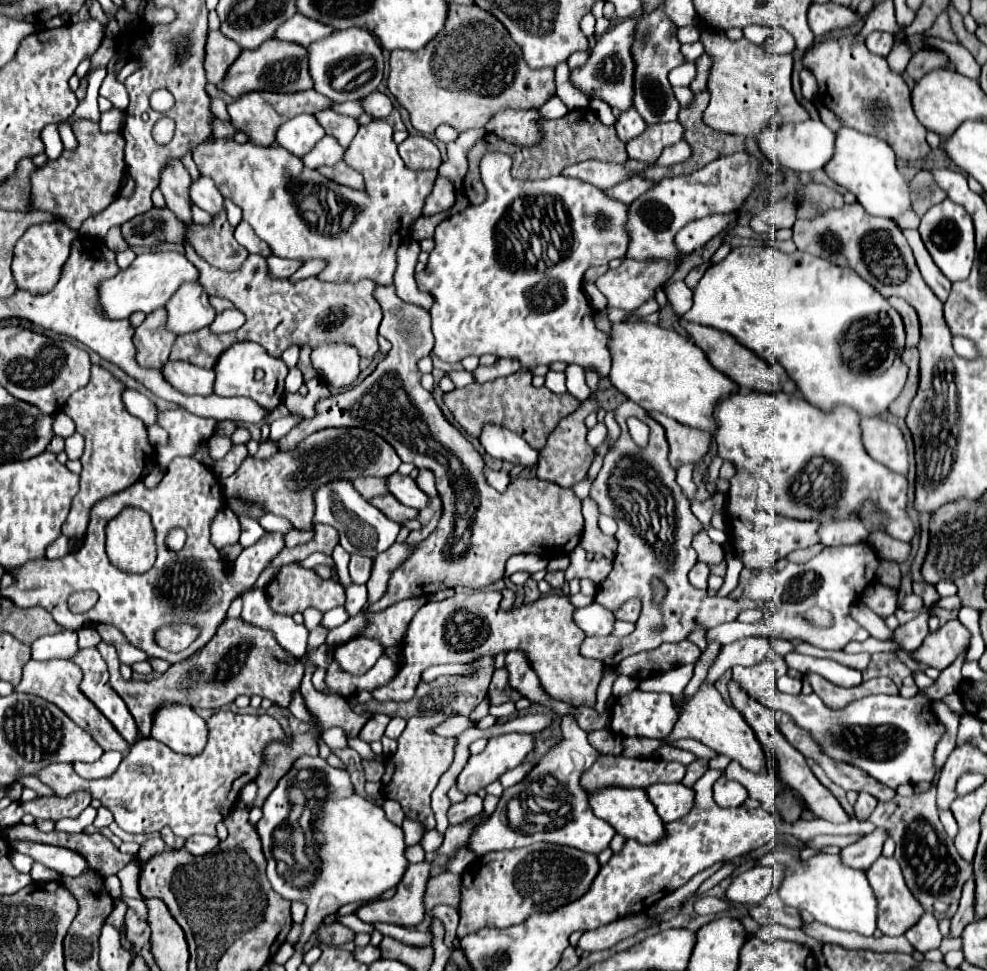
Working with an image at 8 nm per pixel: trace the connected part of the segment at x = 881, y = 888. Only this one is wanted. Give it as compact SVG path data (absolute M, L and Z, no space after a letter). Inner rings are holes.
M879 856L877 862L873 862L873 866L867 870L867 880L869 880L869 884L877 896L877 908L879 908L877 926L879 926L879 930L887 936L905 934L905 930L909 926L913 926L917 922L917 918L921 916L923 906L913 898L913 894L909 894L909 888L905 886L899 862L893 856L891 858Z

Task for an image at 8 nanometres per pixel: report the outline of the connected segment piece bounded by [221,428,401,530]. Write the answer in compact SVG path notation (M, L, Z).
M325 428L305 438L293 452L277 452L269 460L245 458L237 472L221 482L231 496L261 502L271 514L285 516L297 530L309 530L313 518L313 488L317 484L357 476L389 476L397 472L401 458L379 434L365 428Z

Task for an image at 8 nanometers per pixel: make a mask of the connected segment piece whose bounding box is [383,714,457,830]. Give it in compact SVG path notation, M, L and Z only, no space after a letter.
M433 714L433 718L409 718L407 720L407 728L403 730L401 738L397 740L397 752L387 760L385 764L385 776L383 776L383 790L385 790L385 798L397 800L407 818L417 818L421 820L427 830L435 828L435 816L431 810L431 792L437 786L441 774L449 768L453 754L455 754L455 738L445 738L445 736L437 736L433 732L433 728L437 728L441 722L453 718L455 714Z

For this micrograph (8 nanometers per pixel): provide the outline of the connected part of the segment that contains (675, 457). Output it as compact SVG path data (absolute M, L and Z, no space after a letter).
M651 412L651 416L665 428L667 434L667 442L671 446L671 454L669 454L669 462L675 470L679 470L681 466L689 464L699 464L703 462L703 458L707 456L709 448L711 448L711 434L709 432L701 432L701 430L693 430L689 426L683 426L659 412Z

